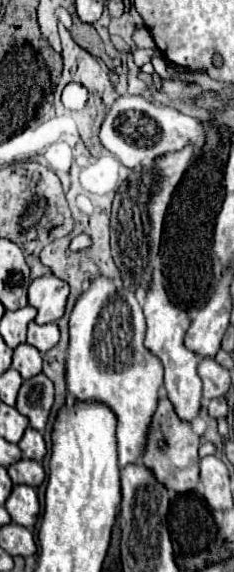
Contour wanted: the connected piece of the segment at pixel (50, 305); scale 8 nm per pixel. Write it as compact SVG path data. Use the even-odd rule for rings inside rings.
M53 274L33 280L29 286L29 304L37 308L35 322L37 324L57 322L65 312L67 296L69 296L67 284L55 278Z

